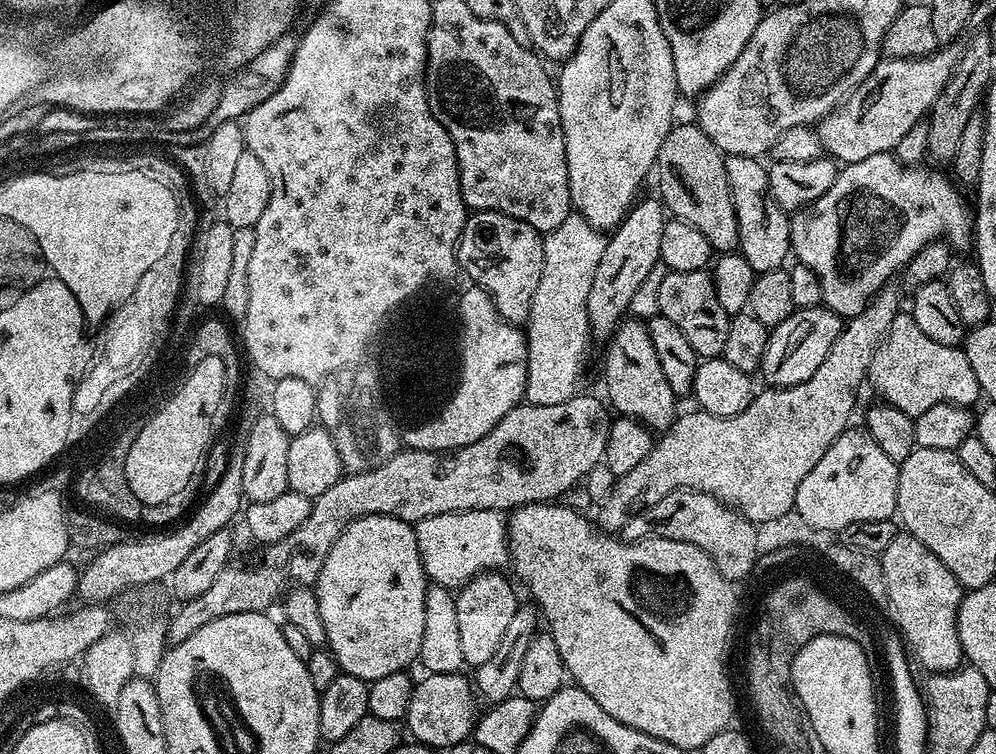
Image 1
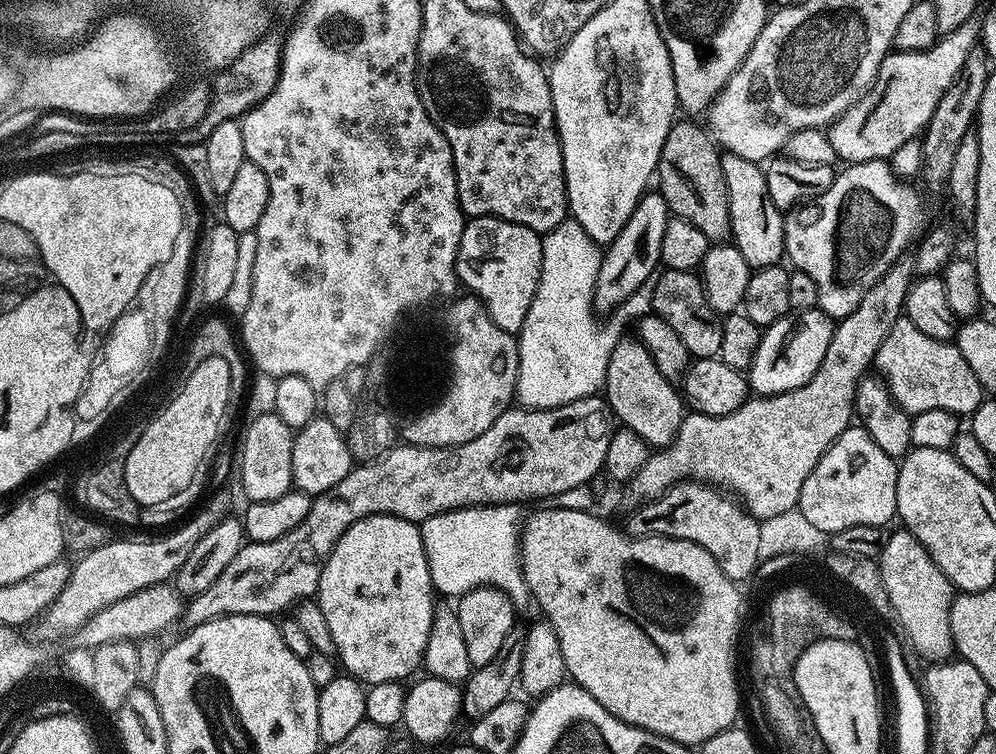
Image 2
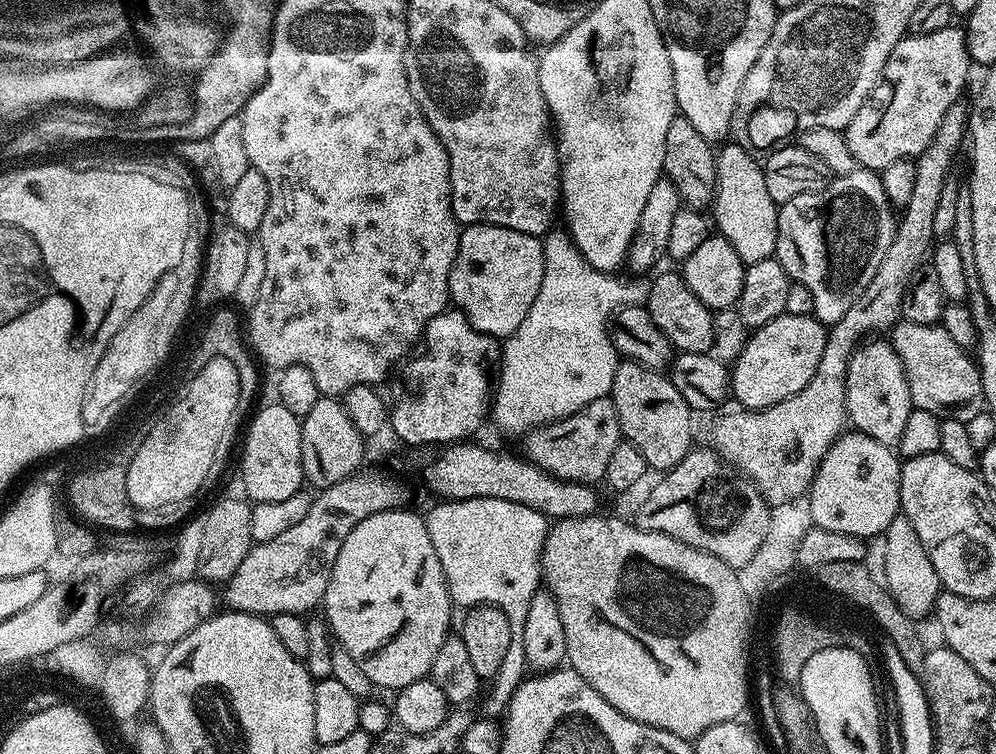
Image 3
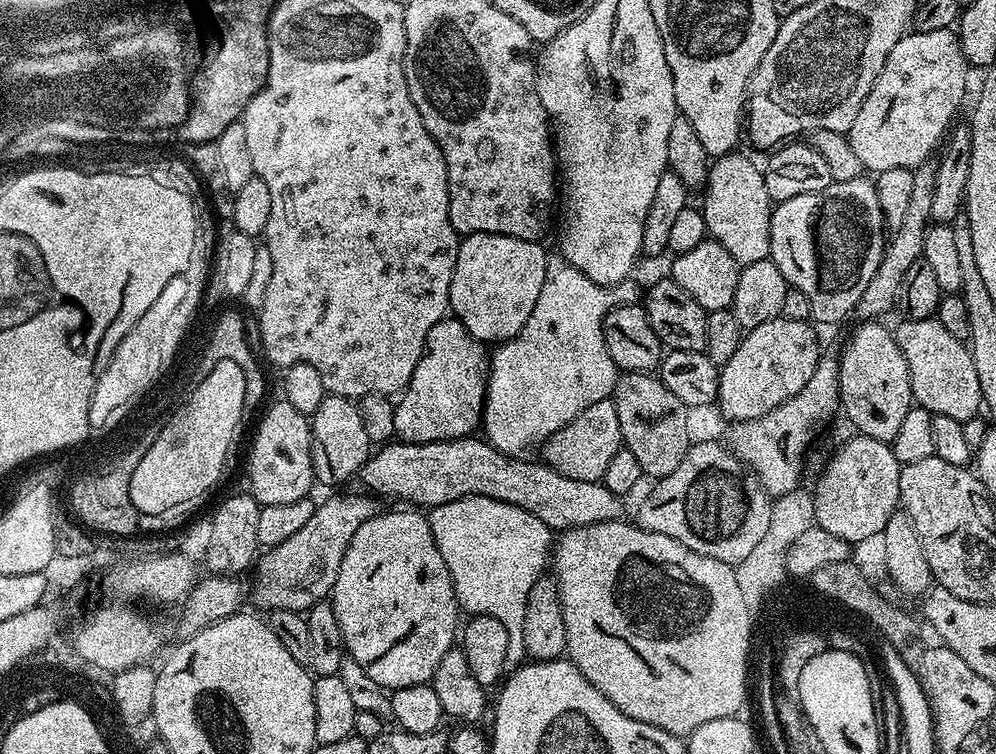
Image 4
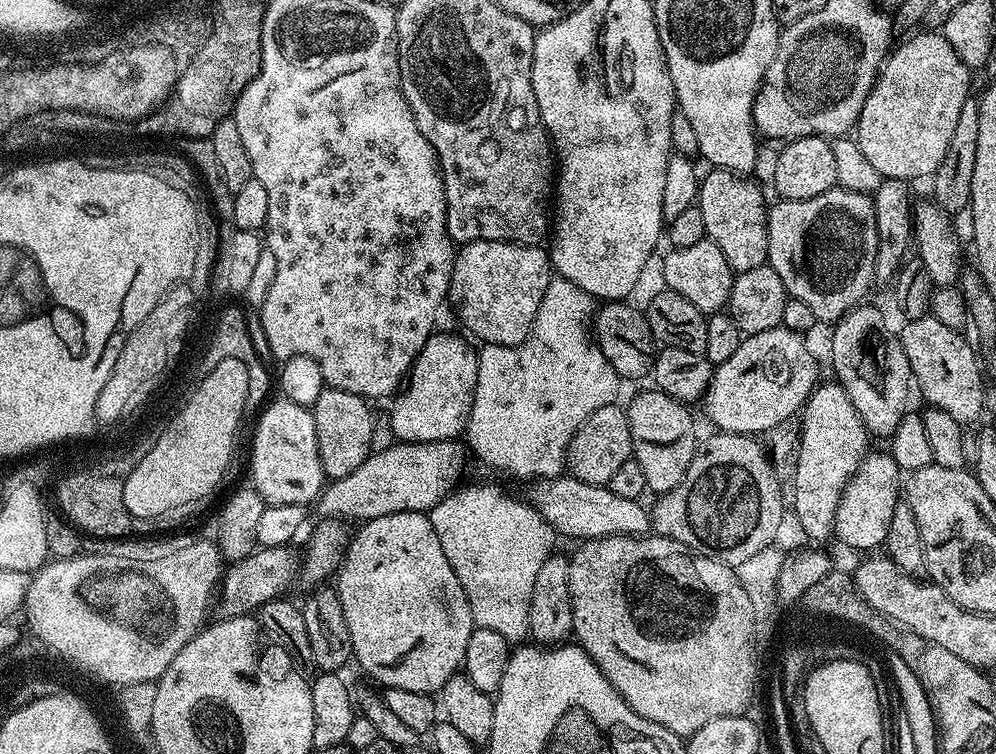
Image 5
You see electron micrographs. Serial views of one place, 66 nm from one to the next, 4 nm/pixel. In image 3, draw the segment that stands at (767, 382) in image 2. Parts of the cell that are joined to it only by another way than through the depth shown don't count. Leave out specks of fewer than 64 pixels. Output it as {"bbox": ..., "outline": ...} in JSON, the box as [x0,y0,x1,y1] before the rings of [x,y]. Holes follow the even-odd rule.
{"bbox":[730,315,828,410],"outline":[[[783,315],[766,322],[761,328],[755,329],[749,335],[746,346],[742,354],[736,359],[736,363],[730,368],[730,392],[736,396],[737,405],[743,406],[748,410],[757,408],[769,408],[786,398],[790,394],[798,394],[810,378],[818,370],[818,362],[822,362],[822,350],[828,341],[828,333],[825,325],[816,319],[815,315],[811,316],[790,316]]]}

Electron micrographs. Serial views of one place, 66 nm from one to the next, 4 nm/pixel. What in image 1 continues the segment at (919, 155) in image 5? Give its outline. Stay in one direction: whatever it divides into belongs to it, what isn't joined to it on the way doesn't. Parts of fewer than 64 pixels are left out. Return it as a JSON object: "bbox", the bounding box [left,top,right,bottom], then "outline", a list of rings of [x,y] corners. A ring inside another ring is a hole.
{"bbox":[819,46,960,165],"outline":[[[940,46],[931,54],[919,58],[881,59],[876,69],[857,86],[856,91],[819,121],[821,149],[841,165],[862,162],[862,158],[870,158],[870,154],[892,152],[898,146],[898,142],[906,138],[910,128],[931,113],[933,102],[938,98],[938,94],[942,94],[959,60],[960,48],[956,46]]]}

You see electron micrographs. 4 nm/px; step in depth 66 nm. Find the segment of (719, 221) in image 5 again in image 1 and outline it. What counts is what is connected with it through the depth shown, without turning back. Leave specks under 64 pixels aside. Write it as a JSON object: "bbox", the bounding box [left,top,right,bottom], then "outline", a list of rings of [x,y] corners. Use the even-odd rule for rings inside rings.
{"bbox":[724,155,792,274],"outline":[[[725,155],[724,165],[726,166],[726,178],[730,182],[730,194],[732,195],[732,201],[734,202],[734,210],[736,211],[736,217],[738,218],[738,234],[740,235],[739,253],[746,258],[746,262],[750,262],[753,273],[759,274],[761,272],[769,272],[775,268],[784,268],[786,262],[784,259],[789,259],[792,250],[792,239],[790,238],[790,216],[785,212],[783,208],[779,208],[776,205],[776,199],[773,198],[770,190],[770,182],[768,181],[768,168],[765,165],[760,165],[761,161],[754,156],[730,156]]]}

